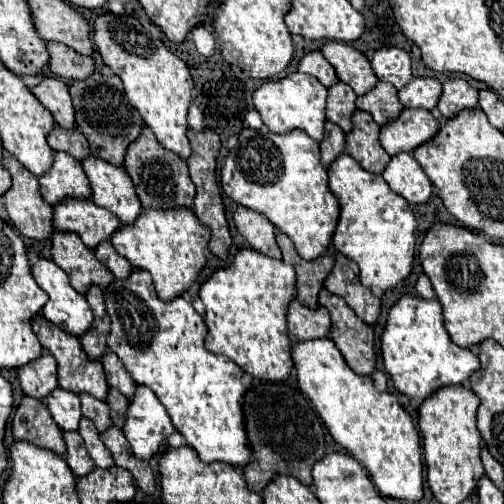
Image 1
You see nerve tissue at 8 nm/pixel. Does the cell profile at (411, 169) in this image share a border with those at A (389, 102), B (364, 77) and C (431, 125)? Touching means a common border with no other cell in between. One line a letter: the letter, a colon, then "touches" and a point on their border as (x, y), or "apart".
A: apart
B: apart
C: touches (401, 152)

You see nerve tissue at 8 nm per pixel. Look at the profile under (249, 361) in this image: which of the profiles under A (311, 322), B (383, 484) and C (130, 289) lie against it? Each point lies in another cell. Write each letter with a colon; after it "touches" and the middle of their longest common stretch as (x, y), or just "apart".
A: touches (286, 319)
B: touches (290, 354)
C: touches (214, 352)

